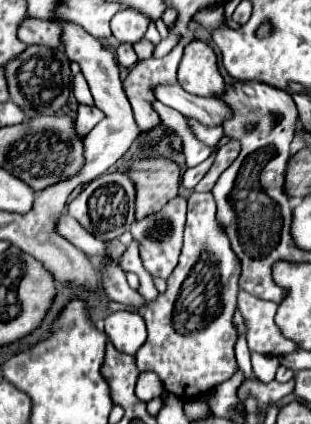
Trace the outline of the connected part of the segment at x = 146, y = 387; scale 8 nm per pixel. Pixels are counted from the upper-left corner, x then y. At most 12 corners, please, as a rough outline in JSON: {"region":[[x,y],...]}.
{"region":[[142,371],[136,395],[150,401],[162,395],[162,381],[150,371]]}

